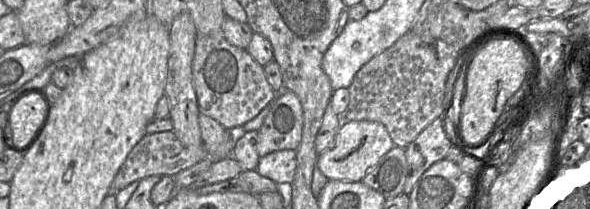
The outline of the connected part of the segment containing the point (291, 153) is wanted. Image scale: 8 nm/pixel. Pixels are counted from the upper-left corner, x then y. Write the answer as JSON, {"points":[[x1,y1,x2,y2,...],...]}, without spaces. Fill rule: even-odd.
{"points":[[285,149,259,157,255,169,261,176,277,184,292,183,297,166,296,150]]}

